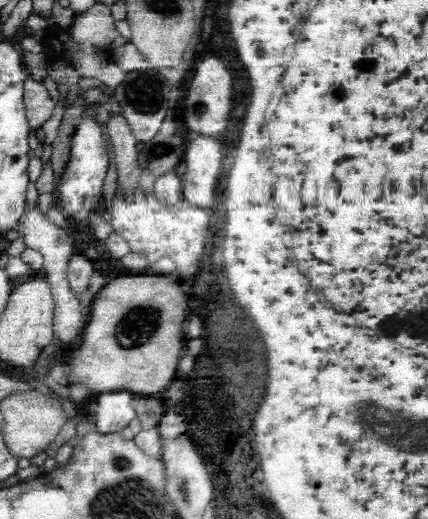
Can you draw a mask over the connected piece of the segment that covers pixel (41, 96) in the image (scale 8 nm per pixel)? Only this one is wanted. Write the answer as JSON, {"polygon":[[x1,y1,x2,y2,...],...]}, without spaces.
{"polygon":[[31,77,23,81,23,91,26,120,30,128,36,131,49,119,56,103,41,81]]}

